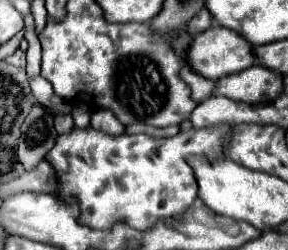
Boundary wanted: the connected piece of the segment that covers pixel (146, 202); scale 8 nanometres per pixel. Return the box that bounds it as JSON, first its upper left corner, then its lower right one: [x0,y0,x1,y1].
[45,125,229,231]

